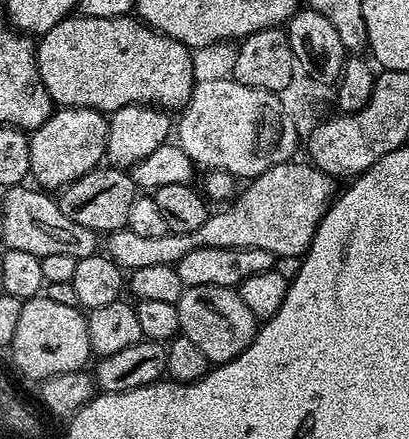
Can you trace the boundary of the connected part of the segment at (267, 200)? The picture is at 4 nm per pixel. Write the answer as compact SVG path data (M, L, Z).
M300 159L284 161L267 171L263 171L258 177L252 178L245 190L232 200L231 204L221 207L218 211L210 212L209 217L203 223L203 227L186 233L164 233L158 237L151 235L135 235L135 231L129 228L117 229L108 234L103 241L103 249L114 263L120 265L122 270L132 271L139 267L159 267L160 265L177 266L179 259L190 251L203 247L219 247L220 249L258 249L273 254L274 258L281 256L301 257L309 249L313 242L315 231L323 219L323 215L333 203L339 185L334 178L329 177L321 169L314 169L312 164Z

